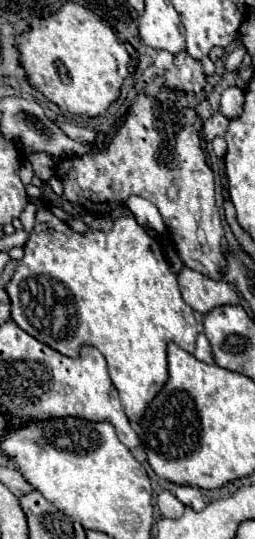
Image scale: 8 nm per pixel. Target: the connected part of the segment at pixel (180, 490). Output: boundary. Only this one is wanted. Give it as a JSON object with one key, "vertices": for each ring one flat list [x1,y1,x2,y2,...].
{"vertices":[[177,486,175,496,177,496,185,506,191,506,193,510,203,510,203,508,205,508,205,502,203,502,203,498,201,498,201,490,199,490,199,488,193,488,193,486]]}

